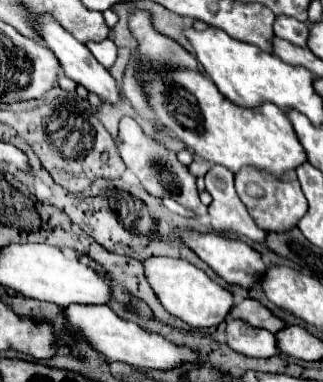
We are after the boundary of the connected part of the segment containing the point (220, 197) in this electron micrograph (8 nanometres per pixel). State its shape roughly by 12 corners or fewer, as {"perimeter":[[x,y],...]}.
{"perimeter":[[212,165],[206,191],[216,231],[234,231],[262,243],[260,229],[242,207],[234,173]]}

